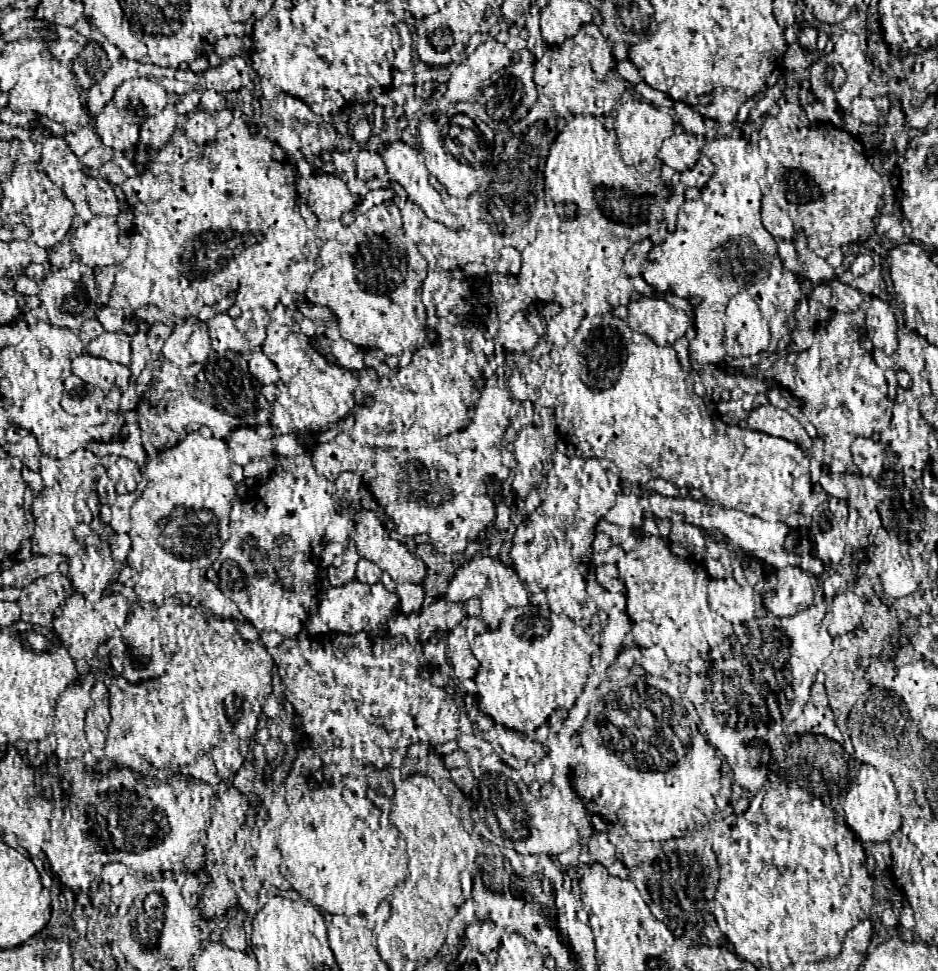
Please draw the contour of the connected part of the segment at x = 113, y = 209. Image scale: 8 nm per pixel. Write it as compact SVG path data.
M92 176L86 184L88 190L88 206L92 214L106 214L106 216L118 216L120 214L120 202L114 194L114 186L106 180Z

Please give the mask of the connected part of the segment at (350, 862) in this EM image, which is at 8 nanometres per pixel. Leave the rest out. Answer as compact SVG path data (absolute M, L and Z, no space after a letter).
M328 784L308 788L290 808L290 816L284 820L278 834L278 848L286 864L284 878L302 898L328 914L370 914L406 876L406 846L398 830L390 824L388 814L366 796L358 796L346 786Z

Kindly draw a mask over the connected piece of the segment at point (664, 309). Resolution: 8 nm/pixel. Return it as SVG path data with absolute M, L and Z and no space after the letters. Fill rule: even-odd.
M638 296L628 306L628 324L632 330L652 338L656 344L666 346L686 334L690 318L682 310L674 310L666 300Z

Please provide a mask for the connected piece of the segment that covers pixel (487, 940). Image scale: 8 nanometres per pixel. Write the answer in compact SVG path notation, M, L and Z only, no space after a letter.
M476 922L466 930L466 938L470 946L482 954L490 954L494 948L500 946L502 930L490 922Z

